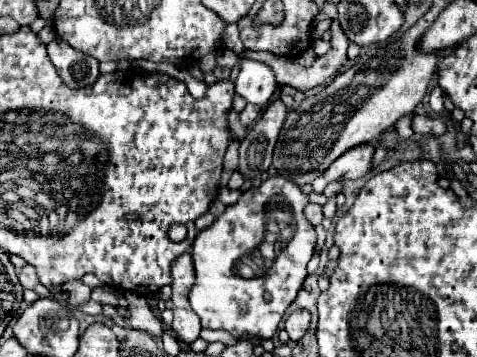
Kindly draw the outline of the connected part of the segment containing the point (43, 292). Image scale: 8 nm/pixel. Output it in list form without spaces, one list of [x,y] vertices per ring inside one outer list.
[[[27,264],[25,268],[17,270],[17,276],[19,276],[19,282],[21,282],[21,286],[23,286],[23,288],[29,288],[29,290],[37,292],[41,298],[51,296],[51,292],[49,292],[45,286],[41,286],[41,282],[37,280],[37,274],[35,274],[33,266],[29,266],[29,264]]]

